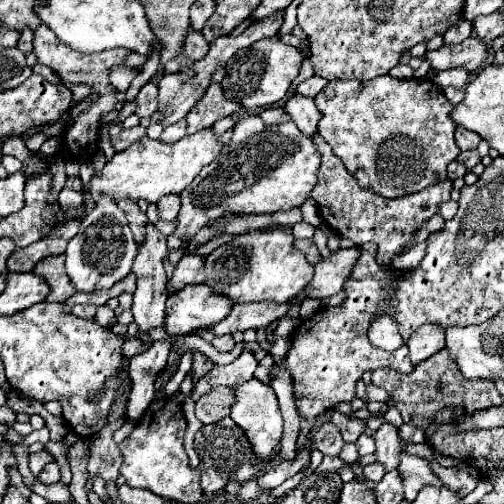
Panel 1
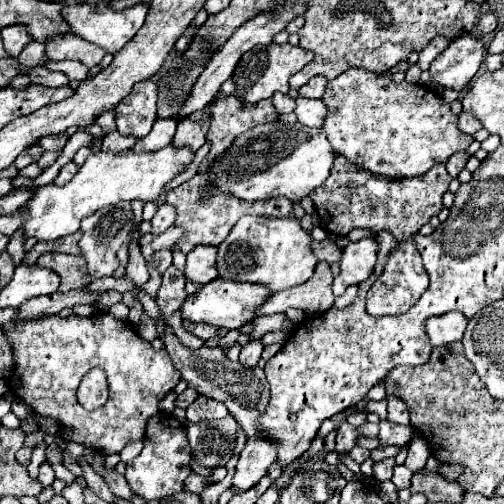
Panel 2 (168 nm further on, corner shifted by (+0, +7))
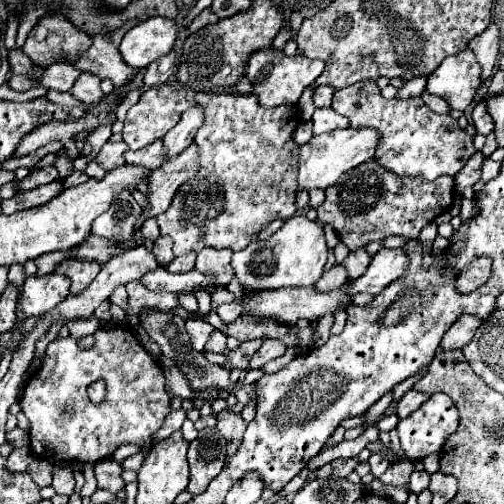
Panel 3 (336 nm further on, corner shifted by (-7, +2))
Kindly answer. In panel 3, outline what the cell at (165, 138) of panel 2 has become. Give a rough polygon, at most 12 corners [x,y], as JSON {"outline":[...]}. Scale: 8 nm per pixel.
{"outline":[[163,139],[127,151],[125,161],[157,169],[165,159]]}

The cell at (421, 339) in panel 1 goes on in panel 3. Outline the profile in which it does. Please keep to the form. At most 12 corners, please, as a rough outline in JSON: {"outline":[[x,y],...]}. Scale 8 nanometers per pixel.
{"outline":[[461,315],[441,339],[441,349],[463,349],[483,321]]}

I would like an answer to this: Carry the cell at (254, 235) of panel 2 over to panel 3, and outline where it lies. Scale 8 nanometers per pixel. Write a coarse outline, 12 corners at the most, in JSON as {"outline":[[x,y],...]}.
{"outline":[[305,215],[233,253],[243,289],[313,287],[327,263]]}

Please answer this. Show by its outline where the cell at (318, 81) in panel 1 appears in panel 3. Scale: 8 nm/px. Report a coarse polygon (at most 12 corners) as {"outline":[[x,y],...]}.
{"outline":[[315,87],[315,107],[331,107],[335,89]]}

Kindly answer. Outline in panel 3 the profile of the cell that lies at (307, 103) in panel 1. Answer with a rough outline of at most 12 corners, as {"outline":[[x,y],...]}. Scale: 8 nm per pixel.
{"outline":[[331,107],[315,109],[313,135],[349,127]]}

